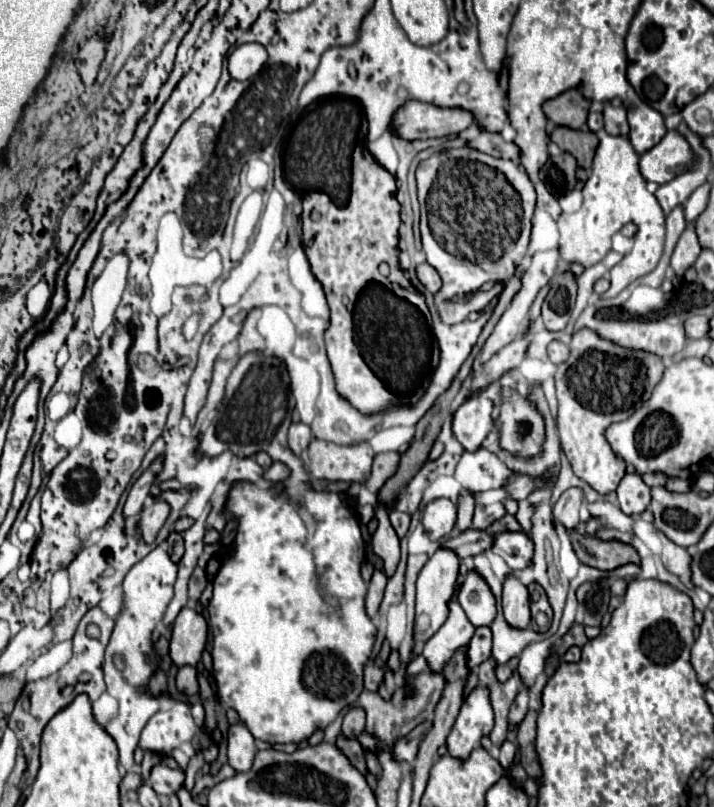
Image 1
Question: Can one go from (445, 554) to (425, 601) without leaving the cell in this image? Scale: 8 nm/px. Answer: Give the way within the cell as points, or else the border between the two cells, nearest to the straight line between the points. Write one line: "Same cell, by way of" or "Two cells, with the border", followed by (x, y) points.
Same cell, by way of (425, 589)

